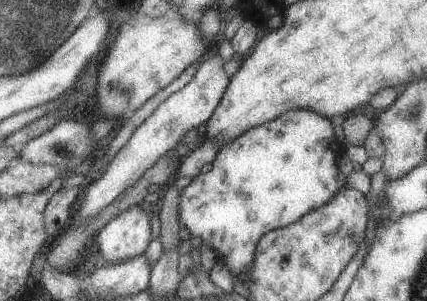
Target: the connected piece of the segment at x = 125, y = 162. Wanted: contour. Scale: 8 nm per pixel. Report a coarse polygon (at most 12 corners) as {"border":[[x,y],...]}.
{"border":[[219,54],[170,95],[88,187],[89,223],[197,127],[230,76]]}

